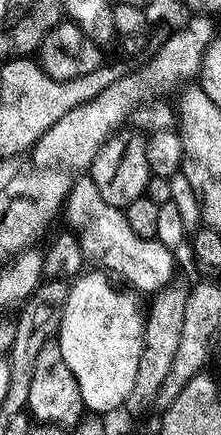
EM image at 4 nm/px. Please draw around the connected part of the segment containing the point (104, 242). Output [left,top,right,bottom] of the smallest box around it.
[63,176,174,296]

